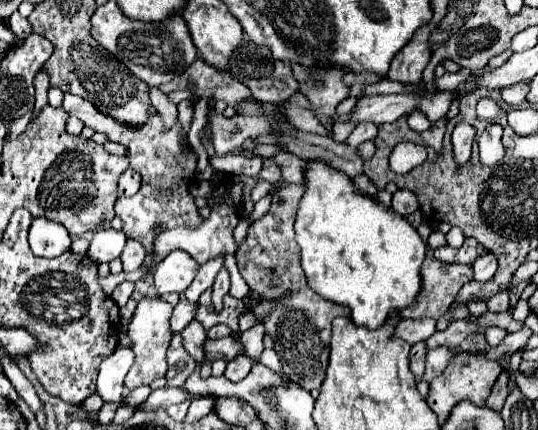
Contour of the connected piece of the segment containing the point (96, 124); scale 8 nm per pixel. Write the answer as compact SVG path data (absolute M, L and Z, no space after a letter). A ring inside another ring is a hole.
M74 94L64 96L62 108L66 108L70 116L80 118L94 132L100 132L108 140L122 144L126 148L126 158L130 160L130 168L142 176L142 186L134 196L118 198L116 216L124 222L122 228L124 234L132 240L138 240L146 248L144 264L146 268L150 268L150 264L154 264L154 240L160 232L178 226L198 228L204 220L198 212L194 196L190 194L190 184L196 180L198 154L194 150L186 150L180 122L176 122L170 130L166 130L164 120L154 106L150 106L148 120L144 126L130 126L120 120L114 120L112 116L106 116L94 104L90 104L90 100L84 100L82 96Z

